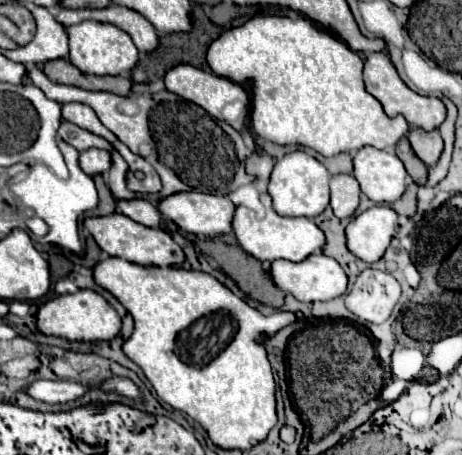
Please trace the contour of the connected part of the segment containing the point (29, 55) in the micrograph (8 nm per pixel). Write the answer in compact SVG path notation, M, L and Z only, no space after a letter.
M31 3L26 4L30 12L36 18L38 30L36 36L30 44L16 48L14 52L2 52L6 58L26 64L26 66L42 66L44 62L58 60L58 58L68 58L68 34L66 26L58 24L56 18L50 14L48 8L36 6Z

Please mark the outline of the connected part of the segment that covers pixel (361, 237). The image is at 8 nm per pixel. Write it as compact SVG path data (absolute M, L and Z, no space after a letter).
M374 206L352 218L346 228L348 250L372 264L380 260L398 228L398 214L390 206Z

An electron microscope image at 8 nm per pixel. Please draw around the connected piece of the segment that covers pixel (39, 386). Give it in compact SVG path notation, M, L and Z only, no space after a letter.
M34 380L24 388L24 392L36 400L48 402L48 404L62 404L80 398L88 388L78 382L66 382L66 380Z

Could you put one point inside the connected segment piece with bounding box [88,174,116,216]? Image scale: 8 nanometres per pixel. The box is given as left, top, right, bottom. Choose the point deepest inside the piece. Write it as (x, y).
(107, 205)

